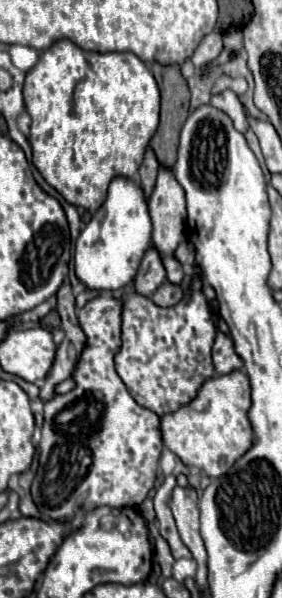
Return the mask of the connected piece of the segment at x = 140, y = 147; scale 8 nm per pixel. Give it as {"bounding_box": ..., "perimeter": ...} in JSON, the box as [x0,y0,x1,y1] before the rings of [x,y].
{"bounding_box":[23,39,159,211],"perimeter":[[[69,39],[55,41],[39,55],[37,65],[25,77],[23,97],[31,115],[29,143],[33,149],[33,165],[71,205],[89,211],[95,211],[103,203],[113,177],[133,177],[137,173],[159,125],[159,87],[149,67],[135,53],[85,51]]]}

